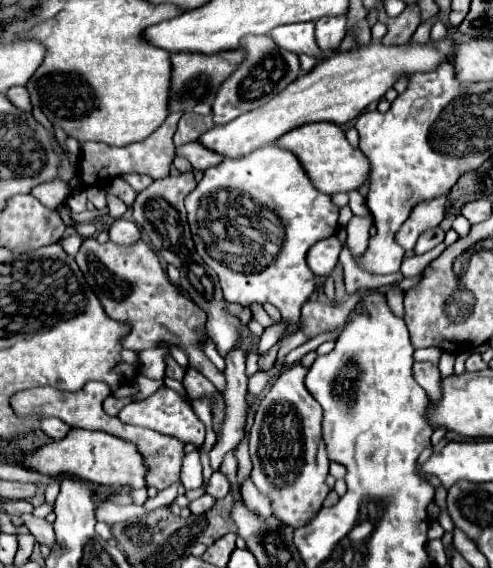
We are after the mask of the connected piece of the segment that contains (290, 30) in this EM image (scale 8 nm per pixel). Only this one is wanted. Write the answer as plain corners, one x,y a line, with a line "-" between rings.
291,23
291,25
279,25
277,29
271,31
271,37
281,49
291,51
295,55
311,55
317,59
325,59
323,51
315,43
315,33
313,33
315,23

